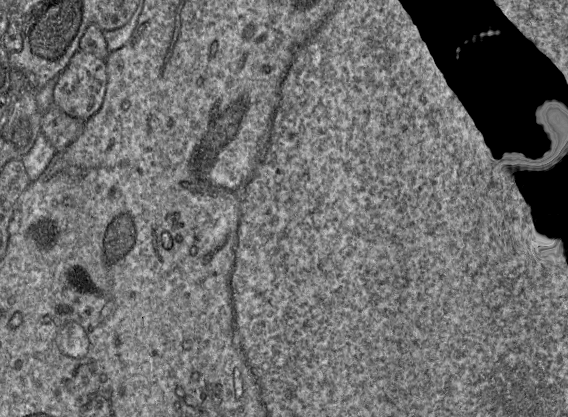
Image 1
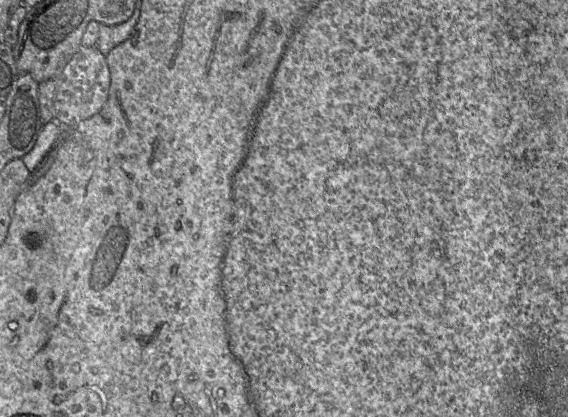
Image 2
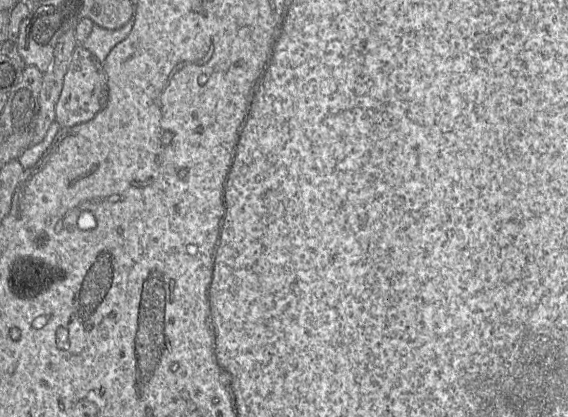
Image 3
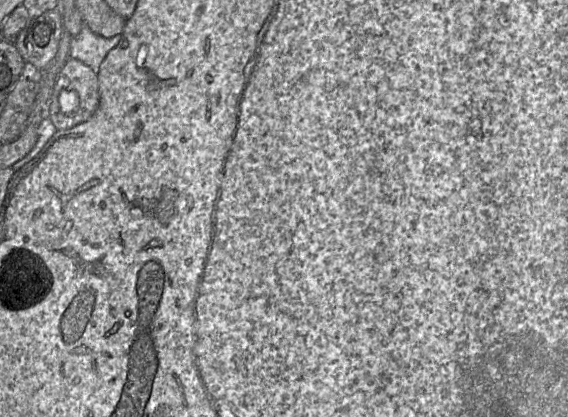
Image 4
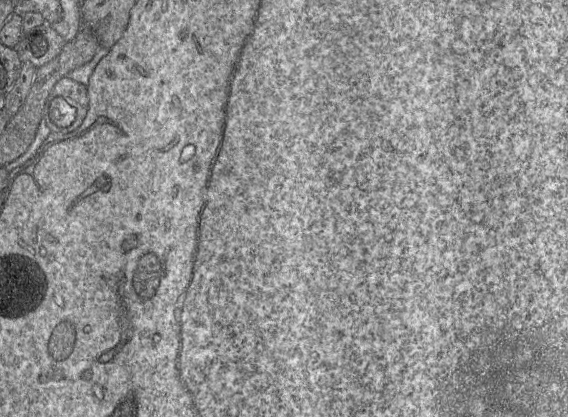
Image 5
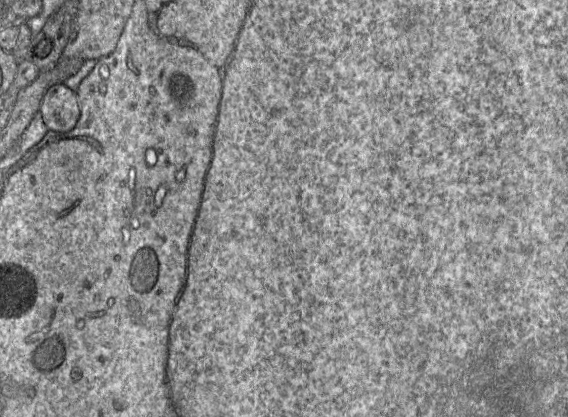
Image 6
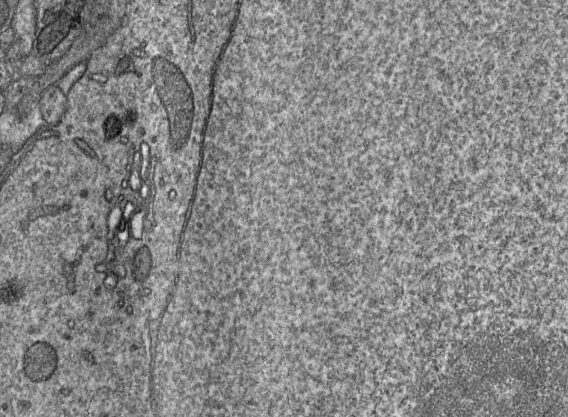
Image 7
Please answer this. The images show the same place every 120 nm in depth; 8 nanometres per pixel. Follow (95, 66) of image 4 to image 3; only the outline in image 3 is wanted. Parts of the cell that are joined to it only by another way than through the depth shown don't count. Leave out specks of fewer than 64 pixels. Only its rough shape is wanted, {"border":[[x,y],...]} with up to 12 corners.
{"border":[[134,16],[115,31],[93,25],[81,47],[103,65],[129,35]]}

